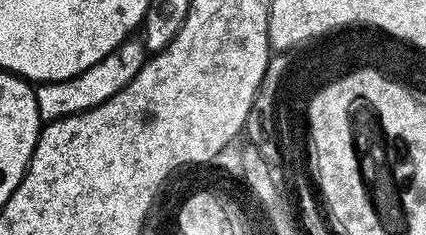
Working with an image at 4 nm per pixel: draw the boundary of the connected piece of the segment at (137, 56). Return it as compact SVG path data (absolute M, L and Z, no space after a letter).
M130 37L119 44L114 51L107 53L107 57L103 57L103 61L91 65L91 69L80 71L75 77L63 81L36 84L35 101L42 120L52 121L71 117L75 113L95 109L95 105L103 105L103 101L115 97L115 93L119 93L119 89L123 89L133 80L135 73L139 73L139 69L143 69L146 58L144 42L140 38Z

